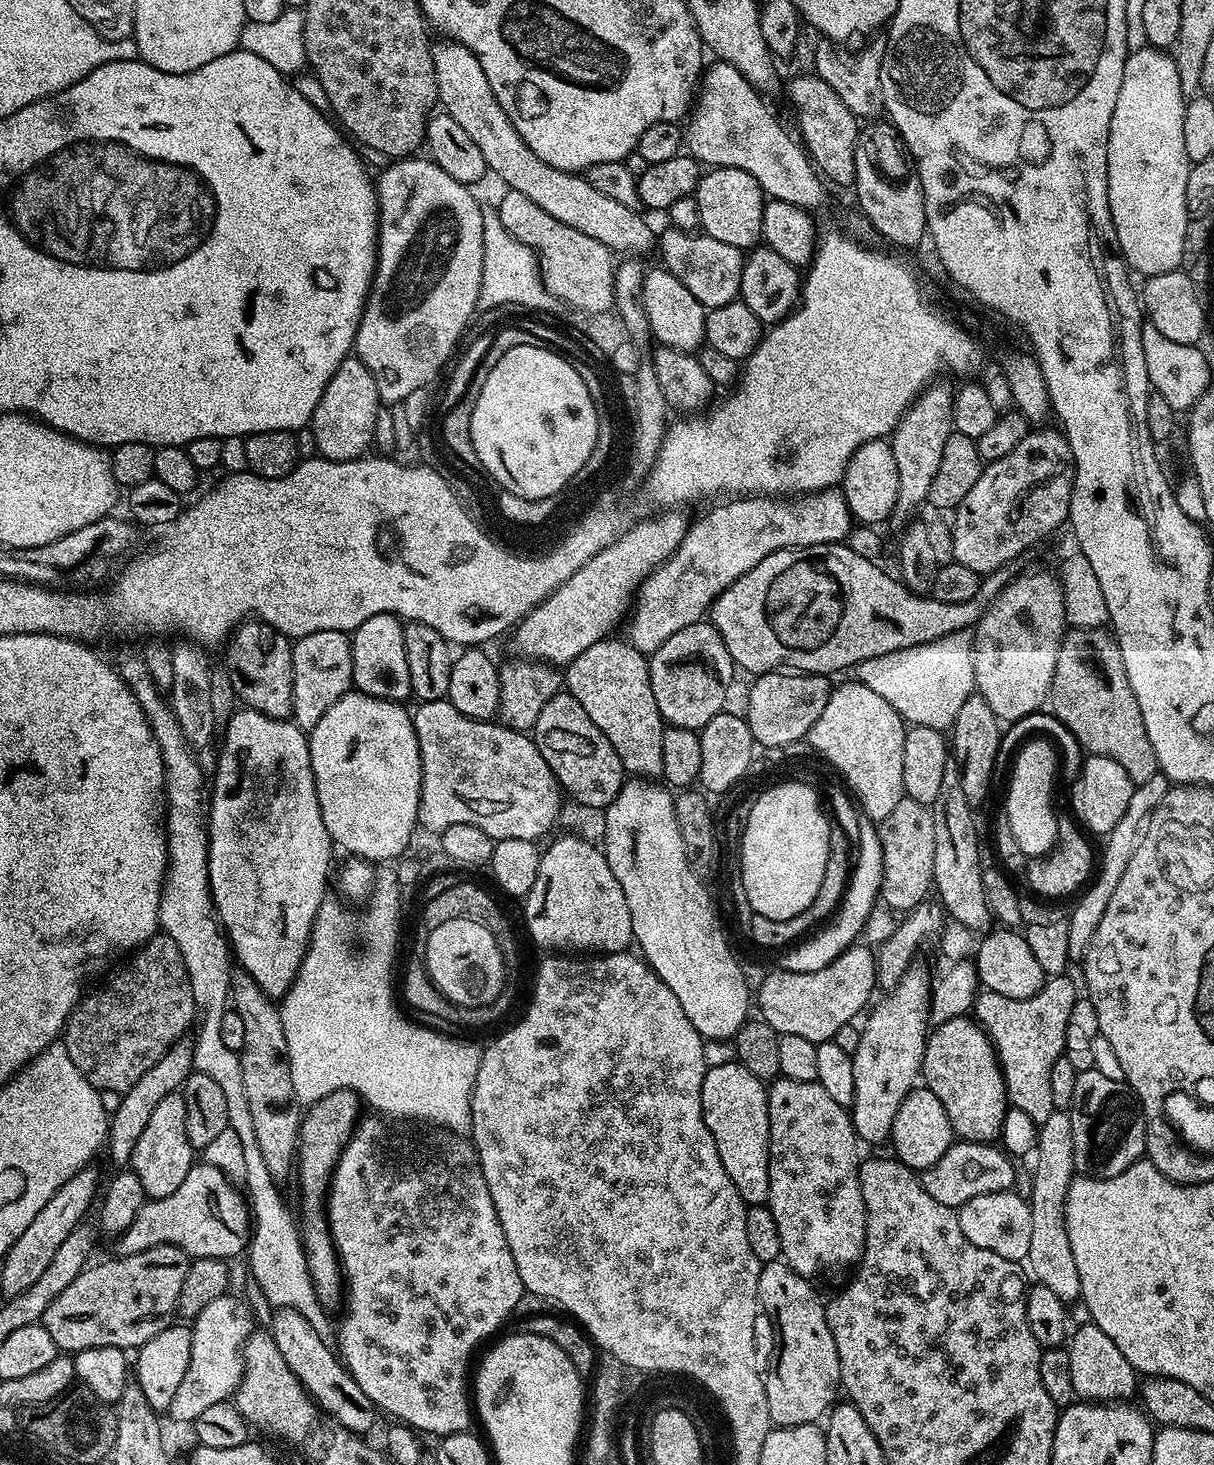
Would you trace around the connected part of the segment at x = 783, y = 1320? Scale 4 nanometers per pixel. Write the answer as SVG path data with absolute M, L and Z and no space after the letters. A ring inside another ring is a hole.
M780 1260L765 1264L760 1269L760 1304L765 1314L771 1318L774 1329L772 1357L768 1360L768 1371L764 1373L766 1406L770 1410L772 1423L777 1428L817 1423L821 1419L819 1416L823 1417L837 1403L836 1391L839 1393L842 1388L838 1350L834 1346L834 1334L830 1334L824 1313L826 1304L823 1299L820 1301L819 1294L808 1284L811 1283L805 1277Z

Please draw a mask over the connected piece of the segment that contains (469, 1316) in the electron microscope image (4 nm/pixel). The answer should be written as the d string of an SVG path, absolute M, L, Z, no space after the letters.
M365 1115L357 1123L351 1140L344 1147L344 1153L332 1172L326 1201L328 1230L336 1244L336 1252L340 1255L340 1267L344 1270L346 1285L344 1317L338 1320L336 1328L338 1355L354 1382L362 1386L362 1394L366 1394L366 1398L370 1398L370 1402L376 1405L381 1413L389 1412L390 1415L396 1416L392 1418L407 1424L417 1433L429 1432L430 1435L436 1436L435 1438L467 1432L473 1427L472 1420L474 1424L474 1412L470 1407L468 1359L471 1358L472 1351L479 1346L480 1339L483 1336L495 1337L495 1332L503 1326L504 1319L519 1306L520 1296L525 1295L524 1283L514 1266L514 1254L510 1254L506 1234L502 1234L502 1222L498 1222L486 1178L480 1169L480 1161L476 1159L476 1145L471 1139L465 1138L459 1132L449 1132L447 1128L436 1126L430 1130L433 1132L426 1133L417 1144L411 1144L408 1140L388 1136L388 1128L383 1124L385 1121L379 1115L371 1115Z

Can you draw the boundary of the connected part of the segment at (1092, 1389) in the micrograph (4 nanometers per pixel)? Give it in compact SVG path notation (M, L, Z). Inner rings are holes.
M1085 1322L1075 1332L1076 1329L1071 1333L1066 1347L1070 1354L1070 1378L1074 1378L1074 1390L1077 1397L1084 1402L1124 1402L1135 1397L1138 1392L1138 1373L1130 1366L1130 1362L1126 1362L1126 1358L1122 1358L1122 1350L1118 1350L1118 1346L1114 1346L1114 1342L1110 1342L1110 1338L1102 1334L1097 1324Z

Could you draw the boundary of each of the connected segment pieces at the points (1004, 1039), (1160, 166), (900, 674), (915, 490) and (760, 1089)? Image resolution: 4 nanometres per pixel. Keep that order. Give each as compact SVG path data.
M1068 974L1047 977L1038 994L1030 998L1006 998L1006 994L994 994L987 990L981 991L976 997L974 1019L992 1040L992 1049L996 1052L996 1060L1004 1075L1009 1105L1030 1114L1037 1126L1046 1122L1046 1118L1050 1118L1050 1114L1057 1111L1050 1090L1050 1069L1054 1062L1058 1062L1058 1058L1064 1055L1066 1022L1070 1019L1070 1010L1074 1010L1074 1002L1078 999L1076 984L1070 977Z
M1145 46L1137 52L1128 53L1122 74L1122 90L1118 90L1118 106L1114 106L1110 134L1108 135L1108 205L1116 231L1115 247L1129 269L1133 273L1141 272L1141 277L1144 278L1175 272L1179 269L1179 263L1182 259L1182 242L1185 241L1186 226L1190 219L1186 210L1186 178L1188 177L1190 161L1182 138L1182 118L1184 117L1185 103L1186 97L1182 90L1182 82L1178 82L1178 66L1172 61L1171 55L1167 51Z
M971 629L955 631L922 646L904 647L889 654L864 659L856 665L855 677L859 683L885 698L905 723L947 731L962 710L966 698L975 693L973 635Z
M933 382L920 393L912 405L904 411L904 417L892 431L890 443L894 450L894 462L898 465L898 502L892 511L891 523L904 526L909 523L912 512L926 504L930 486L934 486L934 474L942 463L942 450L946 438L952 435L953 389L941 382Z
M738 1062L732 1064L716 1064L707 1069L702 1082L702 1118L706 1122L706 1130L714 1138L714 1146L718 1150L718 1158L722 1158L722 1166L726 1166L726 1174L730 1174L730 1182L738 1190L745 1202L767 1204L770 1194L770 1170L768 1169L768 1089L765 1081L759 1080L746 1066Z

